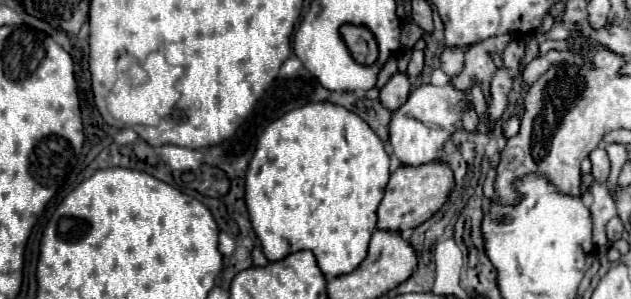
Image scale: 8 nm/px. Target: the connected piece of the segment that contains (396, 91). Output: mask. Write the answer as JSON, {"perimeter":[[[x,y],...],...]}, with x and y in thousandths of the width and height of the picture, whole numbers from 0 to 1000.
{"perimeter":[[[626,244],[620,251],[620,264],[610,278],[610,291],[604,298],[604,344],[626,371],[632,365],[645,324],[648,324],[648,298],[651,298],[651,271],[648,271],[648,251],[642,244]]]}

